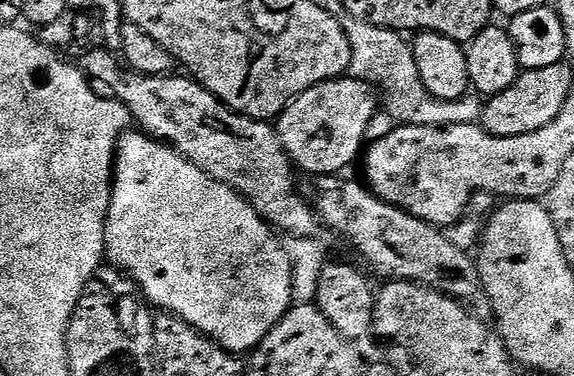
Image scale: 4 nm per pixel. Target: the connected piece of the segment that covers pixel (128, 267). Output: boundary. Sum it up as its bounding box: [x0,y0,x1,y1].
[105,129,293,353]

